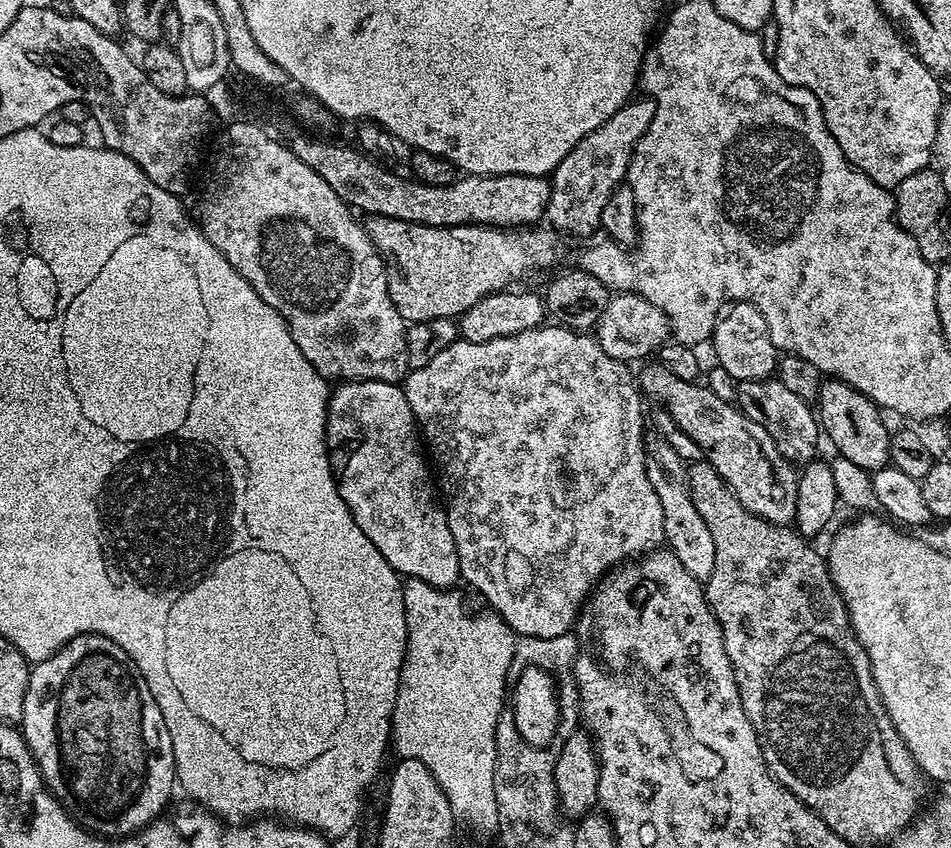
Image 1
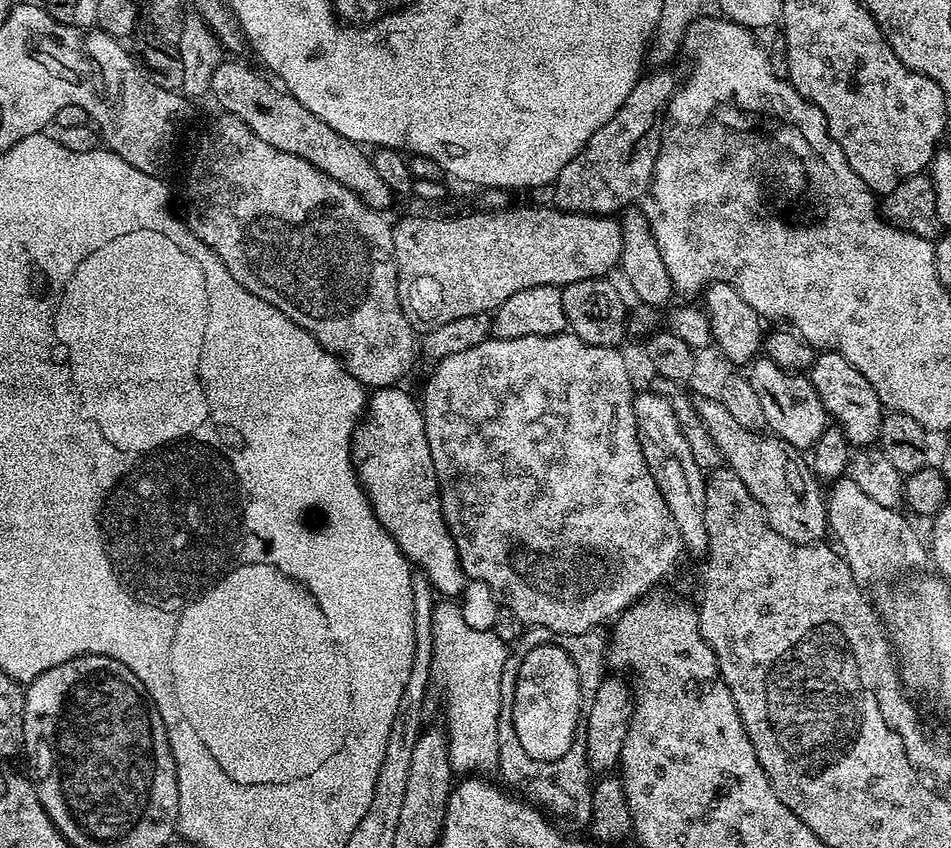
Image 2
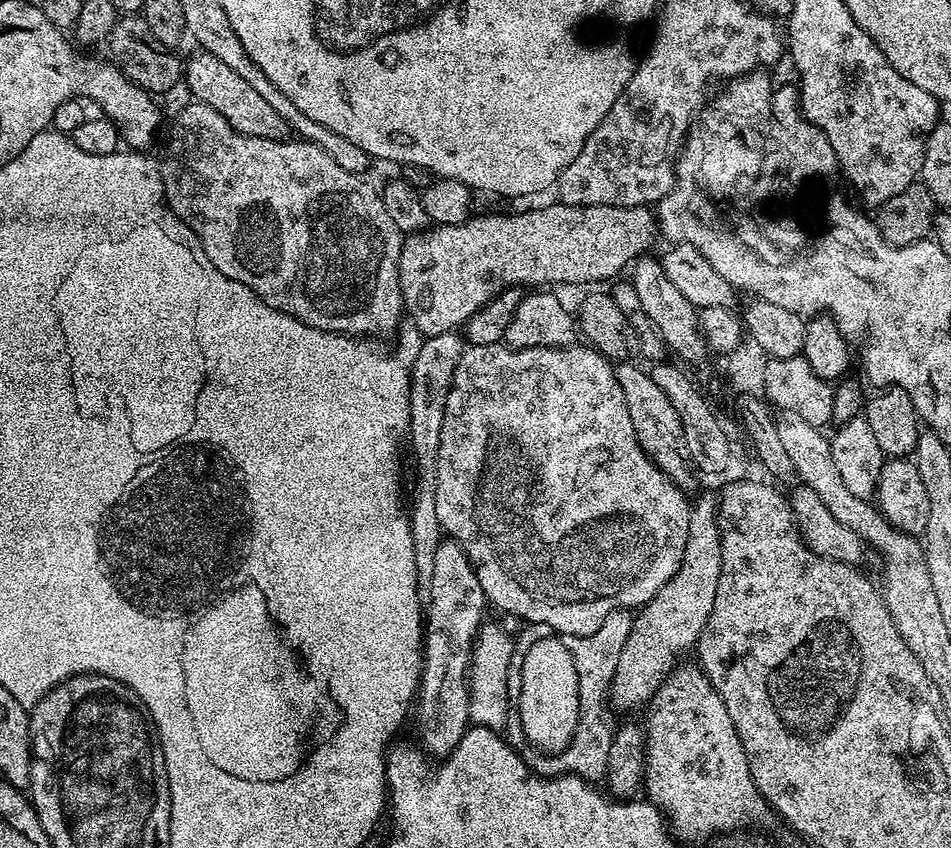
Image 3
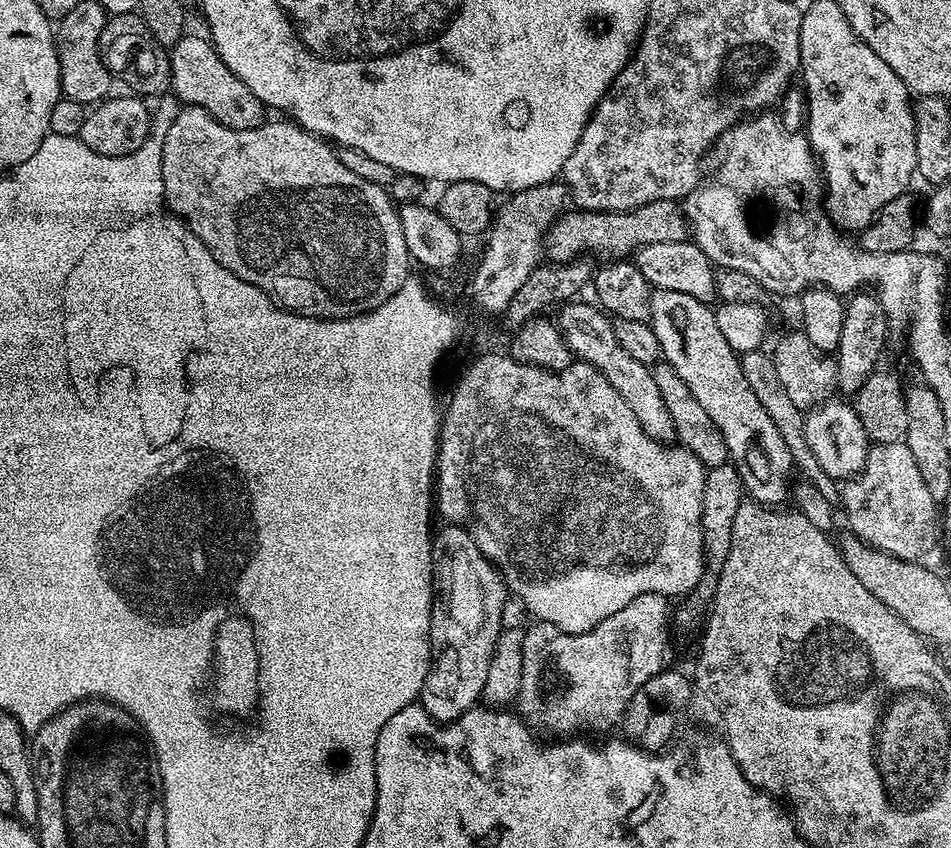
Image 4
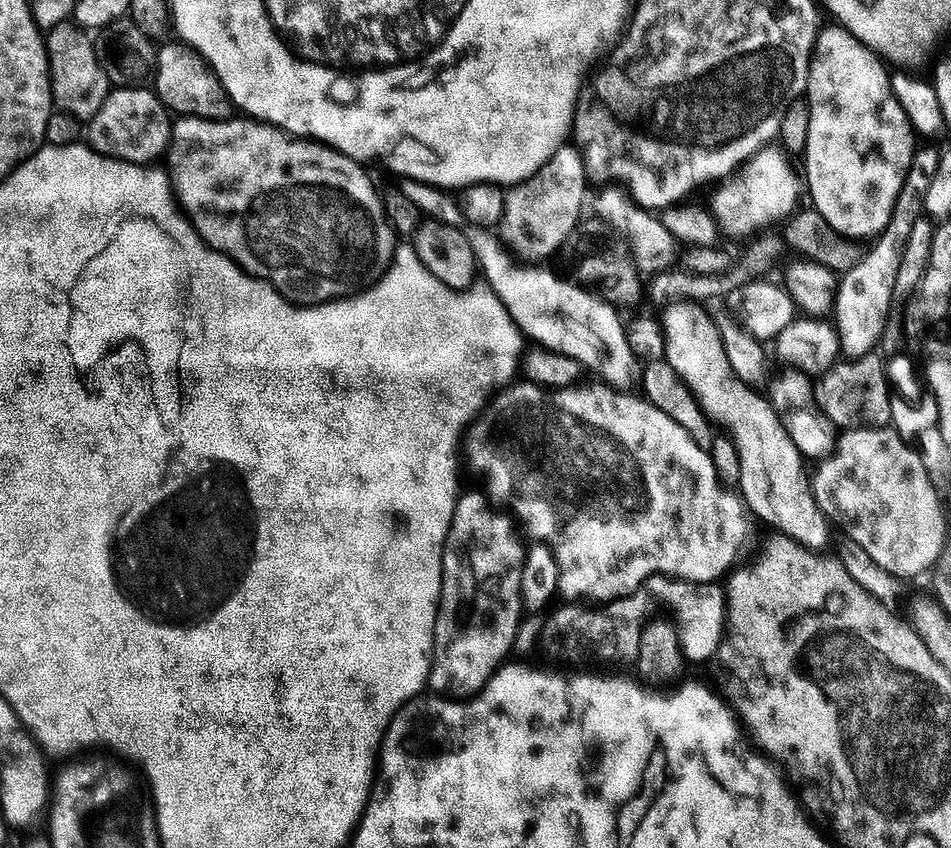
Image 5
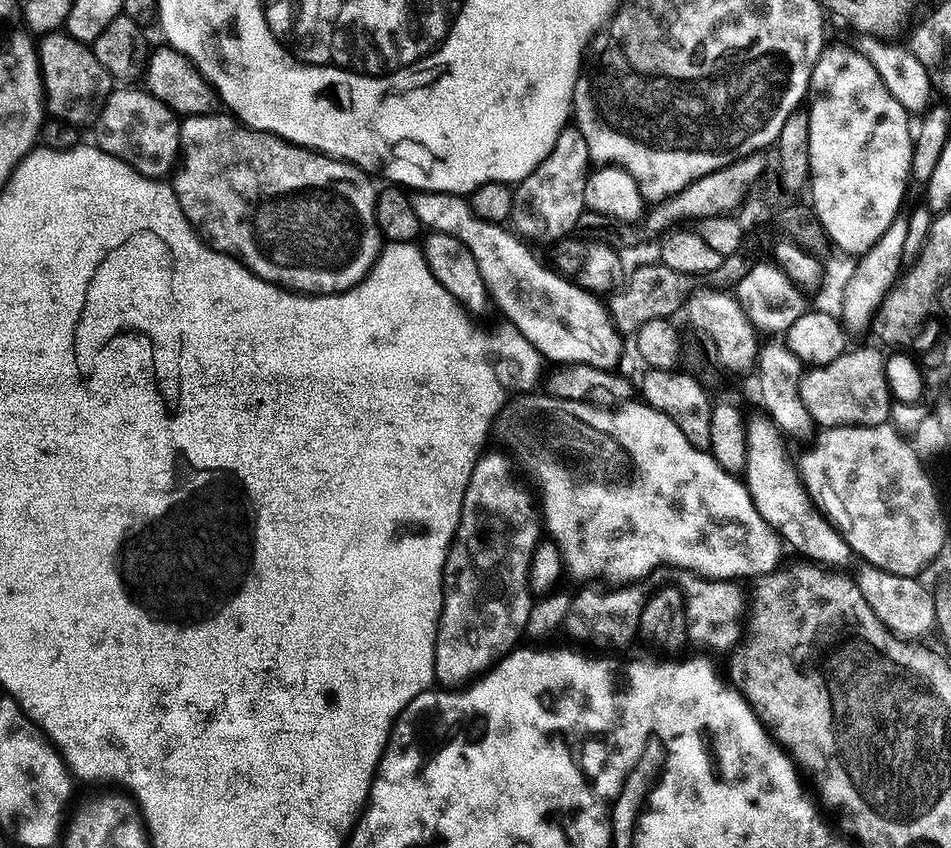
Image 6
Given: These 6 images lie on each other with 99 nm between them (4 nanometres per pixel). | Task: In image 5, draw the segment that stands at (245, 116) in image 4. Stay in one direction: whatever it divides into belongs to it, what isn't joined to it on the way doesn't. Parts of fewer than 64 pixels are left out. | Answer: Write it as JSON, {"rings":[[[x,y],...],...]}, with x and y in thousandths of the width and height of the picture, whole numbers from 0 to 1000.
{"rings":[[[184,50],[167,53],[162,81],[162,107],[164,114],[172,121],[178,133],[190,137],[211,137],[213,142],[238,142],[245,136],[246,124],[240,116],[231,93],[215,68],[199,52]]]}

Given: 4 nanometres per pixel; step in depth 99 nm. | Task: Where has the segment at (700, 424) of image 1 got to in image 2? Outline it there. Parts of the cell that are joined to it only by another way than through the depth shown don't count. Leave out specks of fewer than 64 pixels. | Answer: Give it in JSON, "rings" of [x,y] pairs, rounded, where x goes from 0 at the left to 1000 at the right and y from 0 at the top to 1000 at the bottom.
{"rings":[[[736,469],[731,478],[747,517],[751,517],[751,526],[755,526],[758,544],[769,557],[776,559],[776,564],[780,564],[780,573],[784,573],[784,578],[789,578],[791,586],[798,592],[808,619],[833,642],[857,644],[863,640],[866,631],[870,633],[873,627],[871,597],[851,548],[841,544],[842,534],[830,531],[819,517],[796,512],[776,501],[771,489],[754,471]]]}

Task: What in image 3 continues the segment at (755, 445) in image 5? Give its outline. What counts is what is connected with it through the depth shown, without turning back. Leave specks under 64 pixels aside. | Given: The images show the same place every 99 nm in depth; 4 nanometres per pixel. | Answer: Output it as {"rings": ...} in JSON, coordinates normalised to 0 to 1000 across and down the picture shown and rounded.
{"rings":[[[677,300],[664,313],[664,321],[662,333],[671,347],[671,353],[675,355],[675,366],[679,366],[679,375],[688,380],[703,416],[708,421],[716,420],[711,422],[716,426],[725,425],[728,429],[734,428],[740,419],[746,419],[746,408],[741,404],[740,395],[736,390],[735,367],[711,341],[709,333],[705,333],[705,328],[698,322],[697,310],[691,303],[689,307],[686,300]]]}

